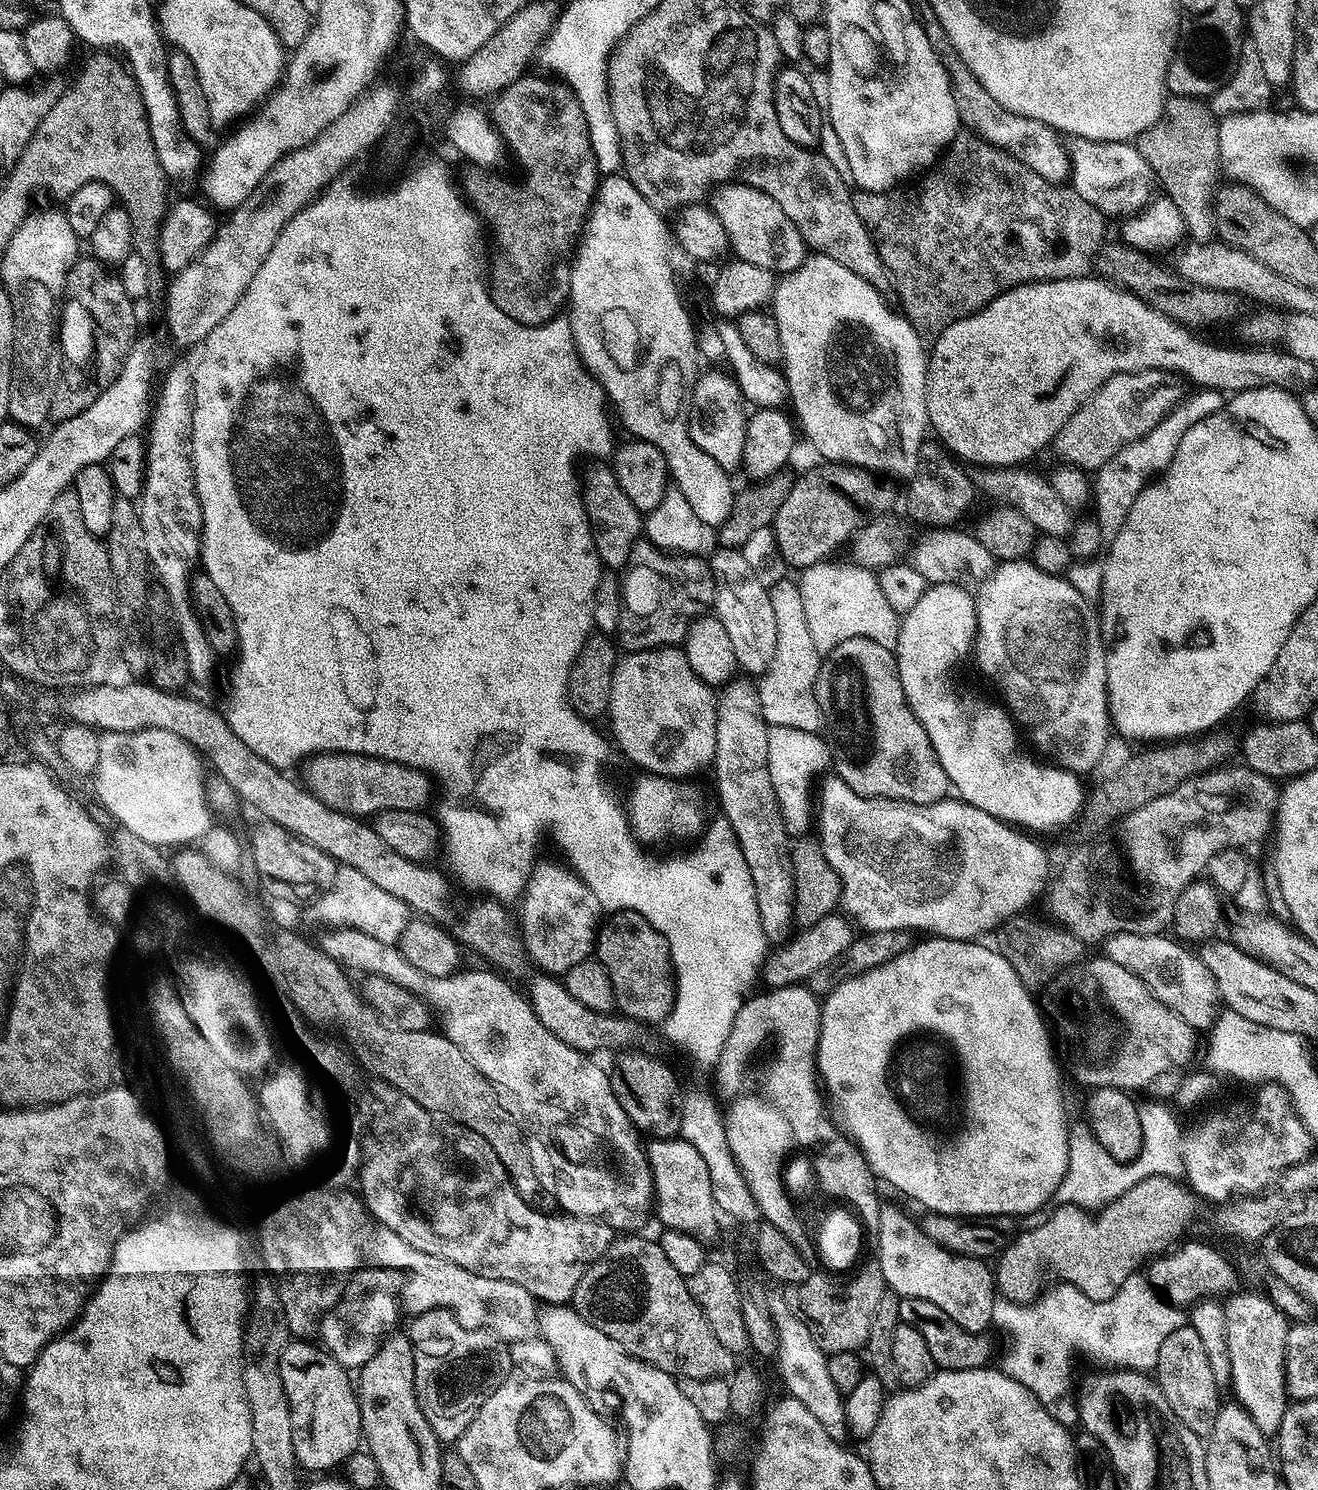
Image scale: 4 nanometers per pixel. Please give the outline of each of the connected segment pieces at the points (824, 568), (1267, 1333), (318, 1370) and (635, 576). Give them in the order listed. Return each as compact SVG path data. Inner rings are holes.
M820 561L803 569L798 586L802 590L806 622L813 635L814 648L821 656L828 655L842 642L854 637L866 637L894 650L900 633L901 617L883 594L879 577L869 568L855 564L842 566L833 561Z
M1233 1291L1223 1301L1226 1310L1226 1346L1232 1375L1230 1386L1236 1390L1235 1401L1254 1418L1258 1430L1274 1434L1282 1426L1284 1411L1290 1404L1284 1391L1284 1355L1290 1321L1267 1295L1259 1291L1240 1291Z
M293 1339L282 1350L280 1359L280 1377L282 1378L282 1390L286 1390L286 1402L290 1408L290 1426L294 1434L294 1454L297 1465L312 1474L328 1474L336 1467L343 1465L353 1452L362 1444L360 1430L360 1397L354 1387L349 1373L327 1351L318 1349L312 1342L303 1339Z
M647 538L636 541L622 576L618 644L625 653L683 645L692 621L713 611L716 579L711 563L702 559L699 555L669 554Z

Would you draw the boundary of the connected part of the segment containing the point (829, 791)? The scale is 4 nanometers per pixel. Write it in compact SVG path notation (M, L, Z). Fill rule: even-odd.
M832 774L828 781L820 788L820 813L816 816L816 828L820 831L818 843L826 862L840 879L840 904L845 917L857 929L864 932L877 932L878 930L902 930L907 928L920 934L931 934L936 938L945 940L975 941L984 938L984 935L995 933L1004 921L1011 916L1021 915L1024 908L1049 883L1048 856L1040 844L1035 844L1031 835L1017 830L1013 825L1005 824L1003 820L986 814L986 810L978 810L978 806L970 806L959 798L945 798L933 804L911 804L905 800L888 800L884 796L859 796L846 786L846 782L839 776Z

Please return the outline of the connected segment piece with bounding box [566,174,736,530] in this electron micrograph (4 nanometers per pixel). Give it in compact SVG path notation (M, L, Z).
M610 174L599 181L596 199L592 201L590 215L574 249L566 319L572 327L580 360L603 385L608 403L618 420L620 415L627 435L650 442L662 450L671 483L682 490L694 514L702 518L705 526L716 530L726 518L730 518L736 492L732 488L730 473L718 466L718 462L714 462L714 458L690 438L688 417L692 391L701 371L696 350L698 332L695 327L692 329L692 316L672 278L672 256L668 247L673 247L674 236L670 224L668 228L664 220L667 219L662 213L654 210L654 206L638 194L627 176Z

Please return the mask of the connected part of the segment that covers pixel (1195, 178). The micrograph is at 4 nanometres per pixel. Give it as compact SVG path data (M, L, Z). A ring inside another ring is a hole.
M1169 95L1160 120L1138 137L1140 153L1146 158L1155 183L1161 184L1163 195L1178 206L1187 235L1198 244L1205 244L1217 235L1213 219L1216 172L1221 171L1217 125L1218 120L1209 111L1207 103L1194 96Z

